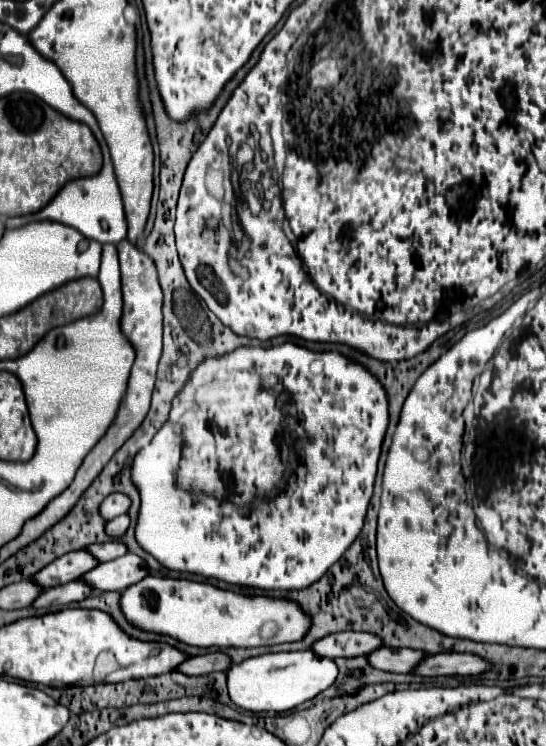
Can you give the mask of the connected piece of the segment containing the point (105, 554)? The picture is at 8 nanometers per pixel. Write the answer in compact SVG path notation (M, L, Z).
M111 540L111 542L103 542L103 544L95 544L95 548L87 548L89 552L93 552L93 556L97 556L101 562L107 560L115 560L123 554L127 554L127 546L121 540Z

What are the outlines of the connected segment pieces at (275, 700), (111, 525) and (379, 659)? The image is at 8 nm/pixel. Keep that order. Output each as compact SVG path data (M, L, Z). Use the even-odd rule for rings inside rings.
M277 652L249 658L233 664L227 672L227 686L231 700L249 712L287 712L329 688L337 680L337 666L333 660L305 652Z
M123 514L123 516L119 516L119 518L113 518L113 520L109 520L107 522L107 534L109 536L117 536L117 538L121 538L123 534L125 534L125 530L129 528L129 524L131 524L131 518L127 516L127 514Z
M379 648L377 652L373 652L369 656L371 666L379 668L379 670L387 670L387 672L401 672L401 674L409 674L413 672L419 662L423 658L427 658L429 654L423 650L409 650L409 648Z

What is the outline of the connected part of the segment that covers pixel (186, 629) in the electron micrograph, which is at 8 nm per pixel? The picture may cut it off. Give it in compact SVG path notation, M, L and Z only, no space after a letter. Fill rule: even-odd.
M147 576L123 592L121 608L125 618L141 630L167 634L185 644L205 648L207 646L253 648L297 642L311 628L311 616L303 612L303 608L295 600L271 596L245 596L231 590L221 590L207 582L183 578ZM265 622L277 624L277 630L271 638L261 636L261 628Z

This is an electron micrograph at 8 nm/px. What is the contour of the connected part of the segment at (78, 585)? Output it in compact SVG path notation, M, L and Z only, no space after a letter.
M75 580L63 586L55 586L55 588L47 588L43 590L43 594L39 596L39 600L35 600L35 608L51 608L51 606L63 606L63 604L71 604L71 602L79 602L85 600L87 596L91 596L93 588L85 582L85 580Z

